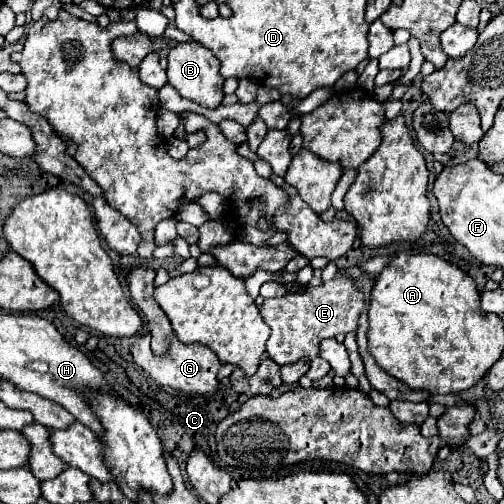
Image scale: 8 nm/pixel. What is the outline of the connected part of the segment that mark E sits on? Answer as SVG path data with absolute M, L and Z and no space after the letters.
M334 277L318 287L308 285L306 293L296 295L288 293L276 299L264 299L260 315L266 325L272 329L270 339L266 341L266 351L272 361L278 365L294 363L302 357L310 359L310 371L306 373L312 381L328 375L330 363L318 357L318 347L322 339L336 337L338 333L354 333L358 327L358 317L364 307L364 295L354 287L354 279Z

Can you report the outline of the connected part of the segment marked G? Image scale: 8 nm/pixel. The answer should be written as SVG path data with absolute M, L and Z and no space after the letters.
M140 335L130 349L134 361L158 383L158 385L168 385L176 391L182 393L190 393L190 395L210 395L218 389L218 379L216 373L220 369L220 361L216 359L216 355L204 347L204 345L184 345L180 343L176 337L172 337L170 341L170 351L166 351L164 355L154 355L150 349L150 337L148 335Z

